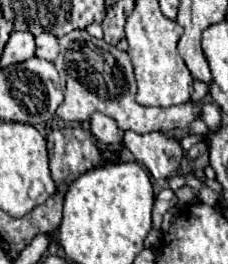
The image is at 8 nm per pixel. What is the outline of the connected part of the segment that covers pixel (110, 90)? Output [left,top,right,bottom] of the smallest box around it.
[55,30,201,134]

